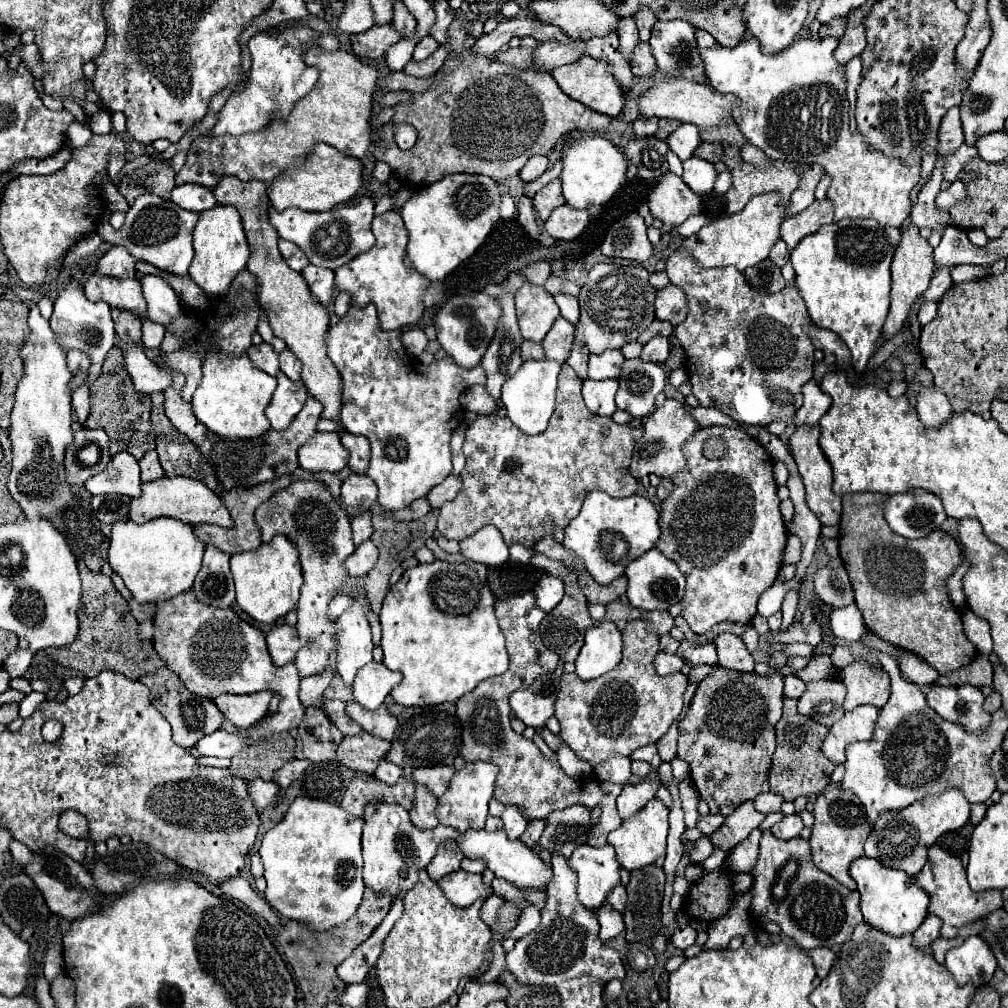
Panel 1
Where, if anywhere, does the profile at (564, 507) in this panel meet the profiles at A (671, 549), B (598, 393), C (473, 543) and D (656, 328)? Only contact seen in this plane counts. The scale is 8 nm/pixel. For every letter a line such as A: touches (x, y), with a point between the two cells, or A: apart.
A: apart
B: touches (587, 406)
C: touches (486, 525)
D: apart

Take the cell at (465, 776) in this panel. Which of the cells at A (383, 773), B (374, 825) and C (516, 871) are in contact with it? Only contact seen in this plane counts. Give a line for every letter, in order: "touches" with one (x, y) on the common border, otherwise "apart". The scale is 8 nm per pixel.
A: apart
B: touches (450, 826)
C: touches (471, 829)

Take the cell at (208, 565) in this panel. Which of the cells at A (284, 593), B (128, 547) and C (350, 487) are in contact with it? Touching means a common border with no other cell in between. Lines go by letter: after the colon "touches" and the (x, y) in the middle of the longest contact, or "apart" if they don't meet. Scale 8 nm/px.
A: touches (233, 578)
B: touches (200, 567)
C: apart

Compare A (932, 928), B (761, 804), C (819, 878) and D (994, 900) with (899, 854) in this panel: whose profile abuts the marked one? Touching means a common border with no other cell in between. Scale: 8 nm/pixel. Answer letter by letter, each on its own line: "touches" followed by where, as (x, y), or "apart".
A: apart
B: apart
C: apart
D: touches (926, 860)

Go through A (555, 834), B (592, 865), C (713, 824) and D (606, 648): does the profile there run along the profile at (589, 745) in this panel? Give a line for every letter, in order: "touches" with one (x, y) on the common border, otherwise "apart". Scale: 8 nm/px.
A: apart
B: apart
C: apart
D: touches (610, 669)

